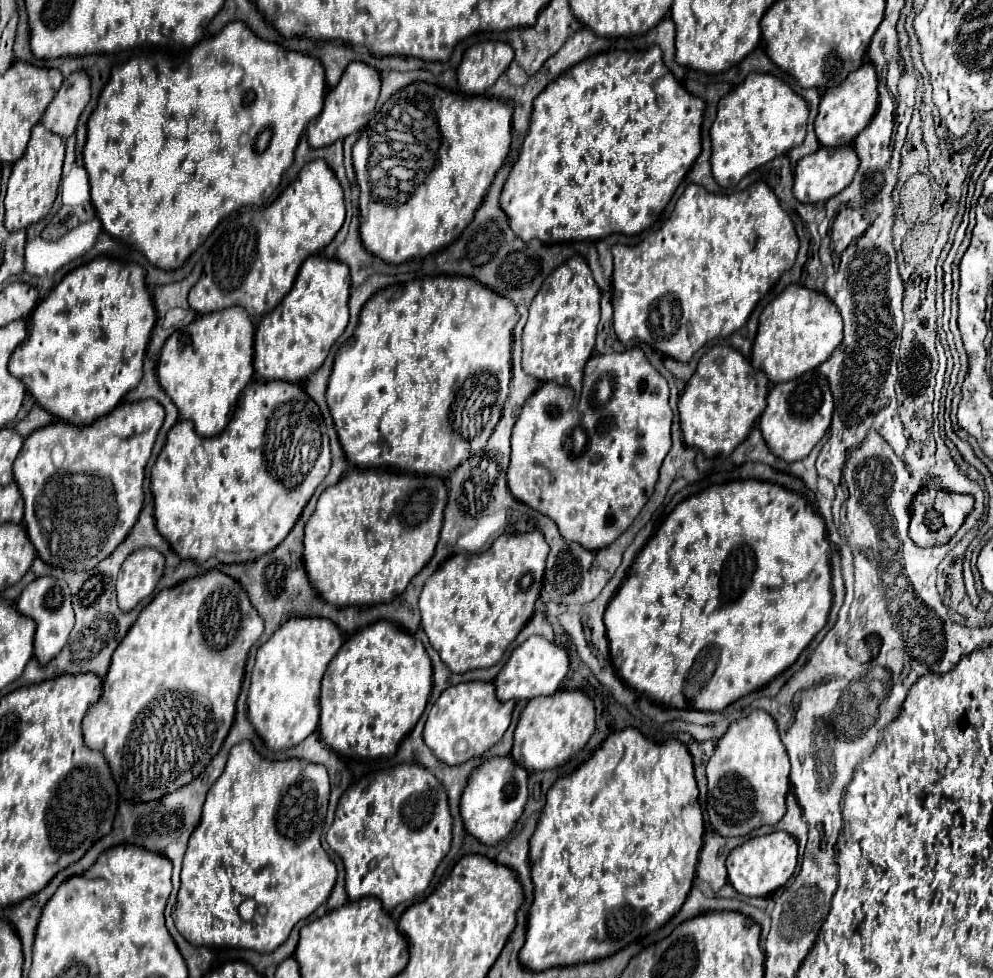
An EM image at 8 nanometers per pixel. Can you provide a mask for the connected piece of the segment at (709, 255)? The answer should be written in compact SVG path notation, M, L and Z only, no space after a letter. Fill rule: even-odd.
M756 182L734 194L710 194L706 188L690 184L660 230L648 234L636 246L612 246L616 336L622 344L642 340L678 362L688 362L708 340L724 338L740 330L748 322L758 300L792 268L796 254L798 236L794 222L782 210L776 194L766 182Z

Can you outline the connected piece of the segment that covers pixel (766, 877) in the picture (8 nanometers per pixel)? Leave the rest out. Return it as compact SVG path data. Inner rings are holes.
M772 832L760 838L750 838L742 846L734 848L726 858L726 870L728 870L728 882L734 886L738 894L744 896L768 896L774 890L782 888L788 878L796 870L798 860L798 844L794 836L788 832Z

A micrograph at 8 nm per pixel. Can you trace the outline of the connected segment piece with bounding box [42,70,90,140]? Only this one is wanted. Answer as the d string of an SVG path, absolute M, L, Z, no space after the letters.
M84 70L74 72L68 76L56 94L56 98L50 102L50 106L44 112L44 126L52 130L52 134L58 134L62 140L74 134L78 116L82 114L84 106L90 100L90 78Z

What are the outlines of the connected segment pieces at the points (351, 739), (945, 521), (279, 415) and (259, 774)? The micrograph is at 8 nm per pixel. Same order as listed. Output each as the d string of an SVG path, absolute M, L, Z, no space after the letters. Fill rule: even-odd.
M380 620L374 622L350 638L344 640L338 654L328 664L328 670L322 678L320 694L320 726L318 734L326 746L344 758L366 758L376 760L382 756L394 756L398 744L410 734L422 716L428 696L432 690L432 662L424 644L410 636L400 626Z
M926 488L918 492L910 504L910 528L908 534L910 538L922 546L940 546L946 544L956 530L962 526L966 514L974 508L974 496L972 494L956 494L944 488Z
M252 380L246 390L238 396L238 408L234 418L230 420L230 426L220 436L214 438L202 438L194 432L194 424L188 420L180 420L178 424L172 426L168 432L168 440L152 468L152 496L154 496L154 518L156 518L156 528L158 532L170 542L174 552L180 558L190 558L196 560L198 564L204 564L208 558L216 558L224 564L238 564L238 562L250 562L250 558L262 556L266 552L272 552L294 528L296 518L302 514L304 506L308 504L310 496L318 488L318 484L326 478L330 470L330 446L328 446L328 434L326 426L322 422L322 414L318 404L302 390L302 386L292 384L292 382L264 382L264 380Z
M250 742L236 744L230 750L226 770L222 772L222 776L214 782L214 786L208 792L202 820L200 820L198 828L192 832L190 842L188 842L188 850L186 850L184 866L182 866L182 886L178 890L178 900L176 900L176 928L178 928L178 932L192 946L238 946L238 948L250 948L256 952L272 952L274 948L278 948L288 938L288 934L296 922L310 916L320 904L324 904L328 900L328 896L334 888L334 882L336 882L336 866L332 864L332 860L328 858L328 854L320 846L320 832L322 832L322 824L324 824L324 814L320 814L320 810L306 810L306 808L328 808L328 796L330 796L330 782L328 782L328 772L322 764L312 764L312 762L298 760L298 758L290 758L284 762L270 762L270 760L258 756ZM246 898L254 898L258 904L266 904L268 914L262 916L256 912L250 922L244 922L238 916L238 906Z

